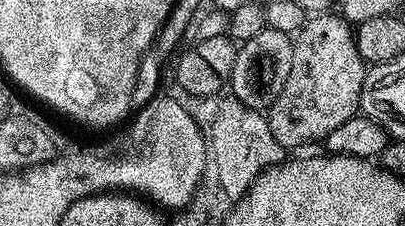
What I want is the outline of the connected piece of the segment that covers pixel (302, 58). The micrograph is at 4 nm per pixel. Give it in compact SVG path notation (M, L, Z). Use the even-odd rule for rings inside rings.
M311 16L293 38L292 71L288 71L288 83L284 83L284 91L280 91L268 110L272 135L276 135L276 143L280 143L283 150L298 149L301 145L312 144L313 141L325 142L330 132L359 112L362 84L368 65L357 50L352 25L341 16L330 16Z

